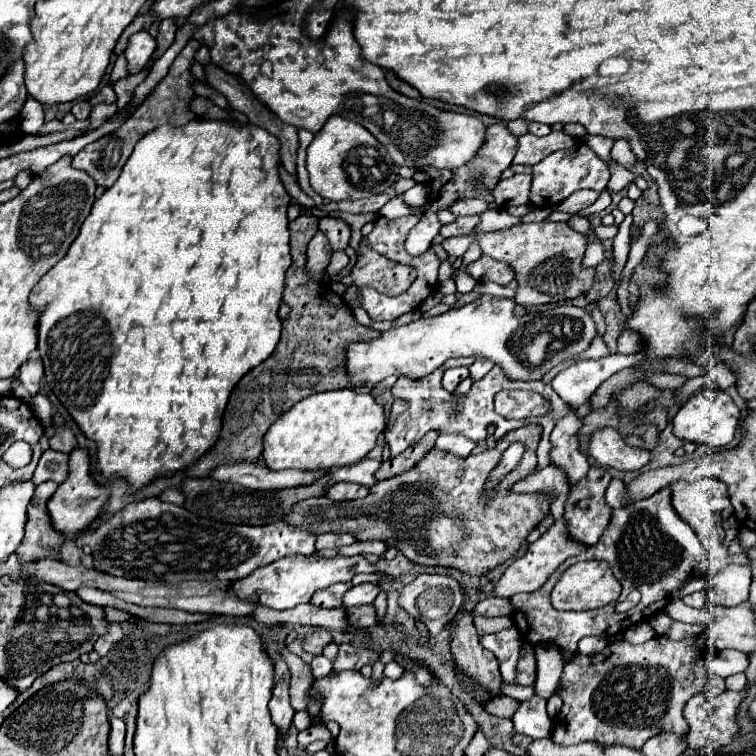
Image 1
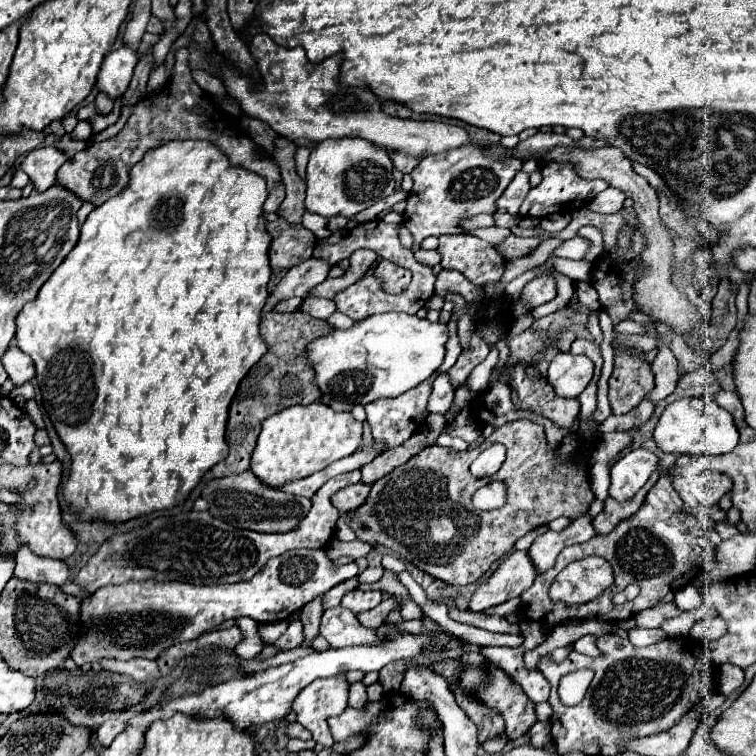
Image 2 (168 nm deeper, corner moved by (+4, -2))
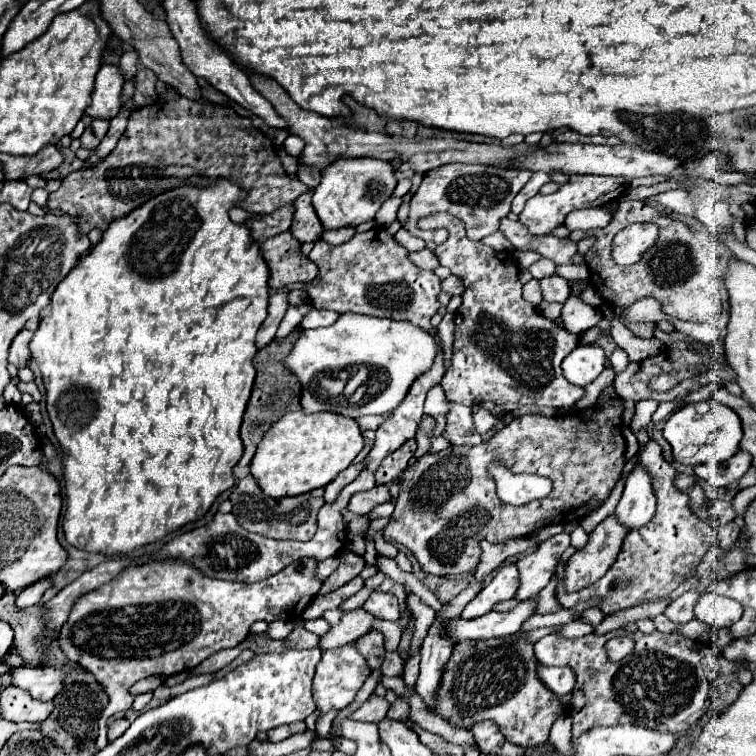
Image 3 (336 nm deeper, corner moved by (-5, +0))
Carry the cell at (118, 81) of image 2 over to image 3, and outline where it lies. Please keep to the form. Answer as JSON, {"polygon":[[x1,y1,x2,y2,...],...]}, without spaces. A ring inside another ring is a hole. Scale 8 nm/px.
{"polygon":[[102,65,94,91,92,91,92,103,86,109,86,115,92,119,112,119,120,111,120,93,122,93,122,73,116,65]]}

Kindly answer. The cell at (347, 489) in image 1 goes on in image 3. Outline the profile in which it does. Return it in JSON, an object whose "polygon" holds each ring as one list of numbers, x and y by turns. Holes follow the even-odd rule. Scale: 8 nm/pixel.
{"polygon":[[378,485,370,491,362,491,362,493,356,493,350,503,348,503,348,509,352,513,358,513,358,515,366,515,370,513,374,507,382,505,390,501,390,493,388,493,388,485]]}

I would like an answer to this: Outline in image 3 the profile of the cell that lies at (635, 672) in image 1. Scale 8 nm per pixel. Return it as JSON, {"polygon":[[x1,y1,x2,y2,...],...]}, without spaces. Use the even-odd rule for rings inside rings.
{"polygon":[[616,629,602,637,590,633,580,639,546,635,534,645,536,657,542,665,568,665,576,671,574,691,562,697,562,705,574,721,572,735,578,737,582,735,582,731,596,725,618,723,640,723,662,733,684,735,692,727,692,723,688,723,690,715,700,711,706,703,708,679,704,675,702,657,706,657,704,649,708,647,698,645,698,641,688,639,682,633,634,631,630,635,636,641,634,651,626,655,622,661,612,663,602,645,606,645,606,641,612,637,620,637,620,633,624,635,622,629]]}

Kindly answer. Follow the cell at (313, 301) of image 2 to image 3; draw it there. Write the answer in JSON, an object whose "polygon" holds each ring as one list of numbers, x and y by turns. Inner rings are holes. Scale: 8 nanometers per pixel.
{"polygon":[[304,303,304,305,300,305,300,307,288,307,288,311,286,311,286,315,284,315,284,319,282,319,280,327,278,327,278,331,276,331,274,341,276,341,276,343,282,343,282,341,292,333,292,329,300,325,302,317,304,317,310,309,312,309,310,303]]}

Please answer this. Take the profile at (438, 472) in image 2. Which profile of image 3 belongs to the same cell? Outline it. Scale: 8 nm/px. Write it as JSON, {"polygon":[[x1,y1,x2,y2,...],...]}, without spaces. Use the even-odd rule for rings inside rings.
{"polygon":[[612,397,610,401,592,405,586,411,574,411,560,417,544,417,536,413,522,415,516,417,510,425,504,425,490,441,484,441,476,447,450,447,436,455,424,455,400,475,400,495,396,501,392,521,384,527,384,537,408,547,420,563,422,571,430,575,472,575,480,563,482,539,490,543,502,543,506,539,526,537,530,531,534,533,544,525,566,525,570,521,584,519,590,511,594,511,606,501,612,487,620,479,626,451,626,439,620,429,622,411,624,401],[494,461,500,461,512,473,536,473,548,477,552,481,550,495,520,507,502,503,496,495,494,479,488,473,488,465]]}

